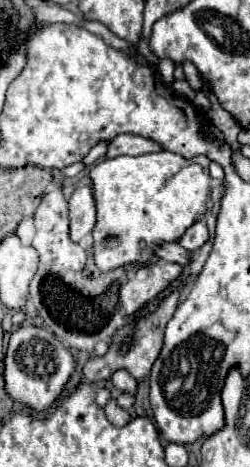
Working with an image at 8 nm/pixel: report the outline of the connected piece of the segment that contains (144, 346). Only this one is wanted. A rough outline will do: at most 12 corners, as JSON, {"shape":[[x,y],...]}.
{"shape":[[181,287],[153,313],[117,329],[109,351],[83,367],[87,383],[127,369],[149,375]]}

